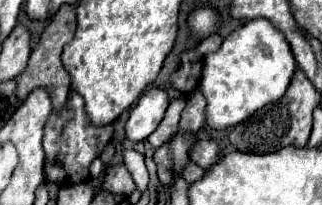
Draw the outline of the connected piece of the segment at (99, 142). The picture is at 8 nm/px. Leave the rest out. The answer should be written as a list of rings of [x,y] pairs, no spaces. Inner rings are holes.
[[[71,94],[67,104],[59,114],[51,114],[47,126],[45,126],[45,138],[43,138],[43,148],[45,148],[45,174],[49,182],[55,182],[59,186],[69,186],[77,184],[89,178],[89,164],[93,158],[97,158],[103,148],[109,144],[113,136],[113,124],[105,126],[95,126],[89,122],[83,98],[79,94]]]

